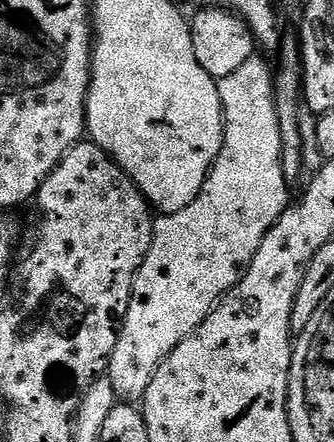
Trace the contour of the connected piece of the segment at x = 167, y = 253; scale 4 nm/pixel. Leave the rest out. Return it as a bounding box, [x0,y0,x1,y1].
[107,54,291,405]

